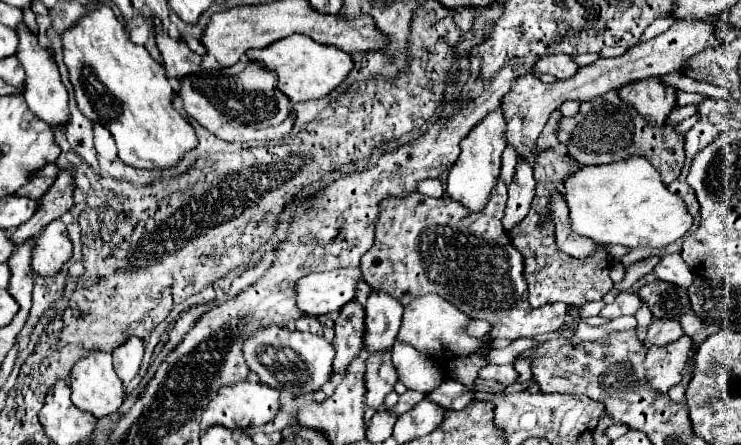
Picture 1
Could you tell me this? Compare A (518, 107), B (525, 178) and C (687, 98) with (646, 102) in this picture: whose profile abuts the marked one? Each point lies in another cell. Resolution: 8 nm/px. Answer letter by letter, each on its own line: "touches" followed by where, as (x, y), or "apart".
A: touches (638, 81)
B: apart
C: touches (676, 98)

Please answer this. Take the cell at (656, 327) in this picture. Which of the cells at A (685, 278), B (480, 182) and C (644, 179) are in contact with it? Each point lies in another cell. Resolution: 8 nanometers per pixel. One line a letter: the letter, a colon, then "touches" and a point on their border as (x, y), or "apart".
A: apart
B: apart
C: apart

